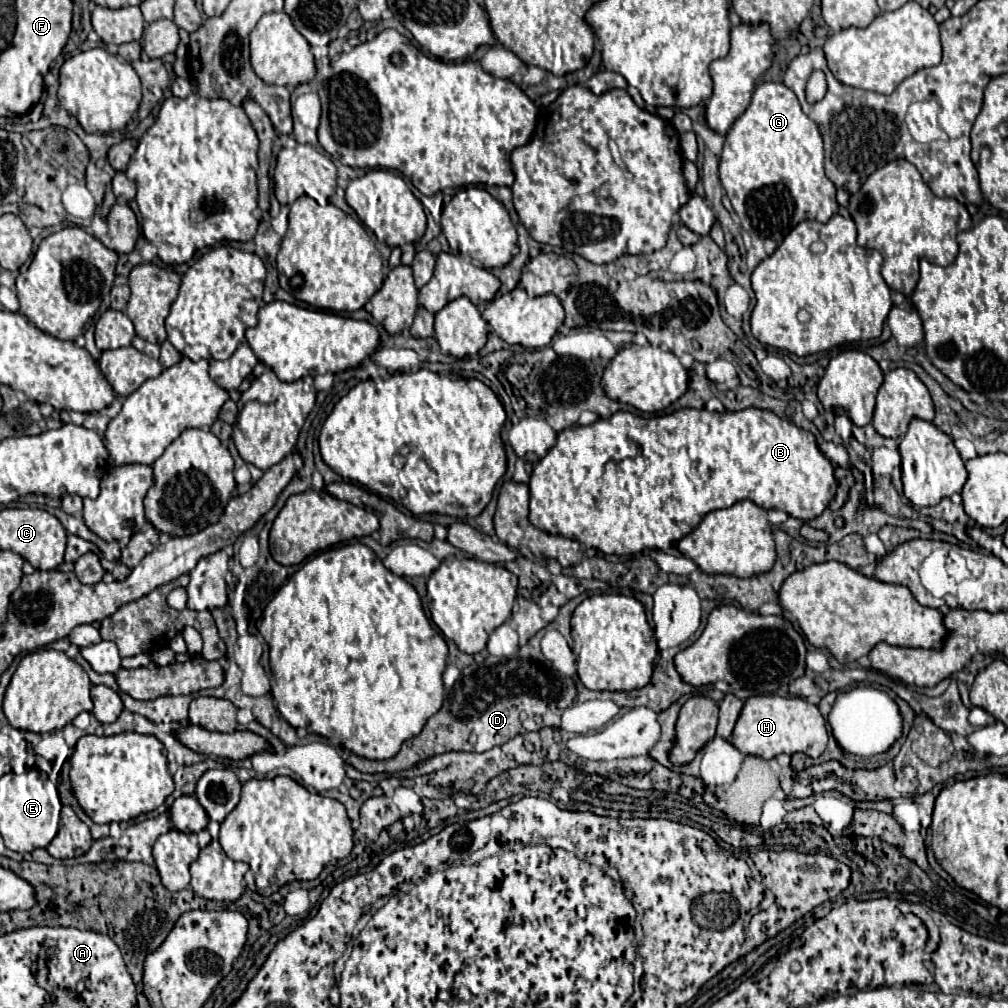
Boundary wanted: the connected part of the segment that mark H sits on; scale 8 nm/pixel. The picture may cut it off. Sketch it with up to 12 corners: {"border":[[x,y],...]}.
{"border":[[751,696],[731,734],[765,760],[823,754],[817,706],[797,696]]}

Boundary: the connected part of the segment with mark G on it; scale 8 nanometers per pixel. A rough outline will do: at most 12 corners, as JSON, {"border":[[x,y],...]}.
{"border":[[781,82],[725,136],[741,228],[777,244],[829,222],[823,140]]}

